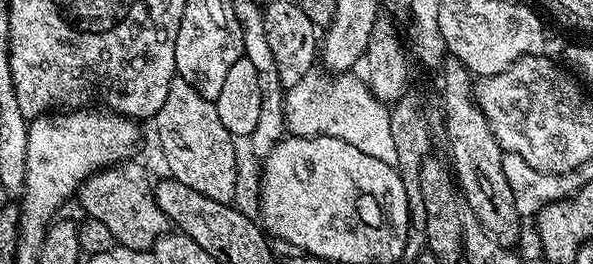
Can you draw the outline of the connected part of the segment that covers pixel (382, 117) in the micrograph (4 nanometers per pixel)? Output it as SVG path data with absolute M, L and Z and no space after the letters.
M310 73L299 81L299 85L288 88L285 94L285 123L290 127L293 135L326 135L339 137L347 141L347 145L355 145L355 149L363 149L367 157L375 157L392 167L397 166L394 138L391 137L389 128L390 108L373 95L368 82L364 78L356 79L353 73L337 73L328 79L325 75Z

